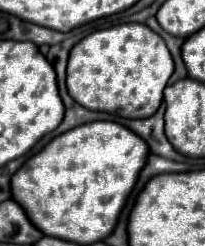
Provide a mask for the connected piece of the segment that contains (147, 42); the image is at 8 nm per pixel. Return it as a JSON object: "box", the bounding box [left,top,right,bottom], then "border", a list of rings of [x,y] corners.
{"box":[66,23,174,119],"border":[[[124,23],[96,31],[72,47],[66,85],[68,93],[86,109],[144,119],[154,115],[160,107],[162,91],[172,71],[174,61],[164,39],[144,23]]]}

